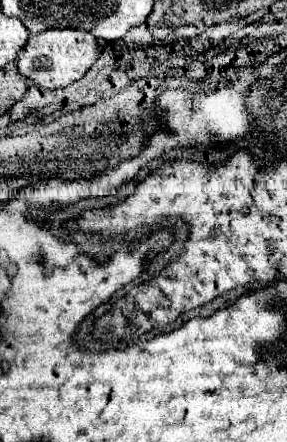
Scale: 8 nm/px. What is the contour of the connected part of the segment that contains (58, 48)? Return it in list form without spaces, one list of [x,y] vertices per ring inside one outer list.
[[[71,28],[45,30],[41,34],[29,36],[27,44],[17,56],[17,68],[19,68],[19,74],[31,78],[35,84],[55,90],[83,78],[85,72],[99,58],[99,54],[101,54],[101,44],[89,32],[79,32]]]

